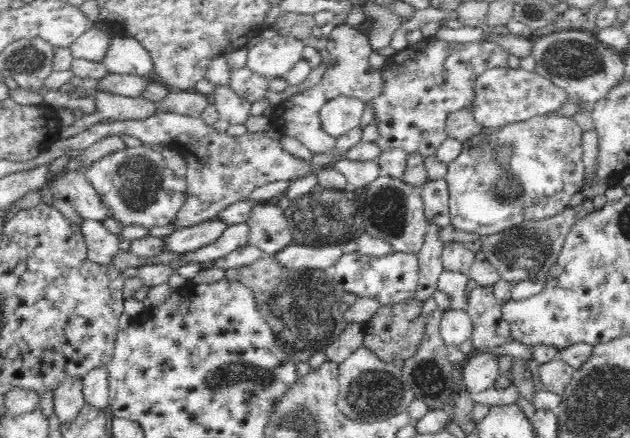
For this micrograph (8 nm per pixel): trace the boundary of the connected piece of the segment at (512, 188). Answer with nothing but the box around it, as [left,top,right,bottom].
[444,109,585,236]

